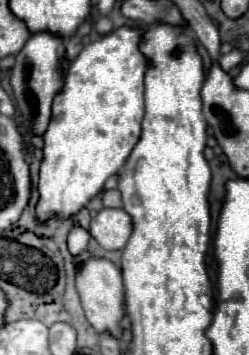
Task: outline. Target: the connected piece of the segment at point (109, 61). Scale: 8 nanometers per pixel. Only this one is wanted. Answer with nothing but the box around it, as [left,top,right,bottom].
[36,26,150,220]

